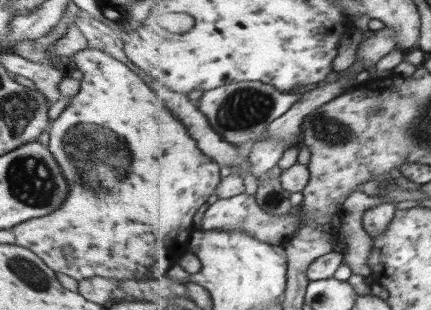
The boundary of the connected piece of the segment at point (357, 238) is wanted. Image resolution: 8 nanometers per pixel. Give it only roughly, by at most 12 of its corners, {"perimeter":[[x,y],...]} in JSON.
{"perimeter":[[354,192],[339,219],[348,244],[344,262],[354,274],[371,277],[374,240],[364,216],[393,199]]}

